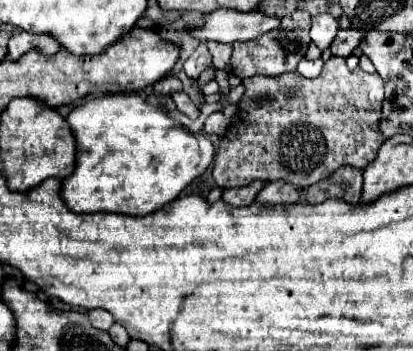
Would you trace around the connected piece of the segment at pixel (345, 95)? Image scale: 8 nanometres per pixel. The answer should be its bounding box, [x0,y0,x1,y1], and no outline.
[213,56,385,188]

